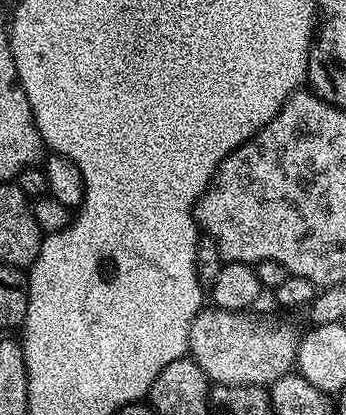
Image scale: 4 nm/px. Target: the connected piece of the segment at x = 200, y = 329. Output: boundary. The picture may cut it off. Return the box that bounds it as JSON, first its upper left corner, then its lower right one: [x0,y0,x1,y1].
[188,305,301,387]

